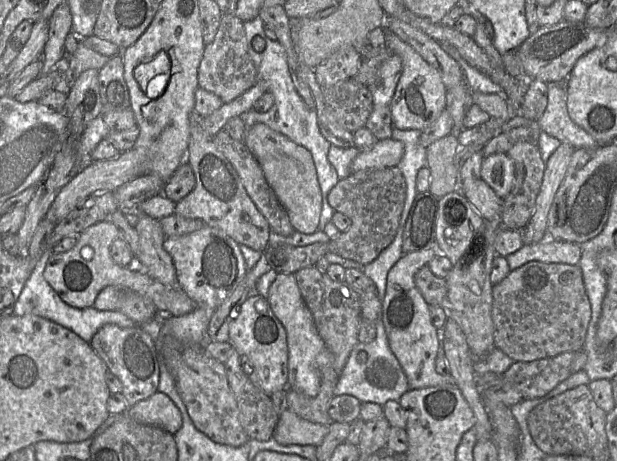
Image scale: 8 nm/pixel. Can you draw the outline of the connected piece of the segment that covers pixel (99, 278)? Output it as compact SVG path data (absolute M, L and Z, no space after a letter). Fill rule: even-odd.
M104 220L82 231L72 249L62 253L51 253L43 276L62 301L76 308L91 307L104 287L116 285L143 295L152 301L160 314L167 316L183 316L197 308L196 303L179 287L173 288L161 284L135 264L134 268L117 265L110 256L110 246L118 236L118 227L110 220Z

